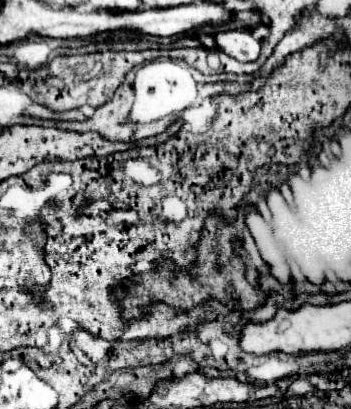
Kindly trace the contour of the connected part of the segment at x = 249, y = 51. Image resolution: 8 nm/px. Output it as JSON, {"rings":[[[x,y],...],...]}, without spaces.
{"rings":[[[227,30],[227,32],[219,32],[215,36],[215,42],[219,50],[223,50],[225,54],[241,62],[249,62],[249,60],[257,60],[259,56],[261,50],[259,36],[261,34],[255,30]]]}

